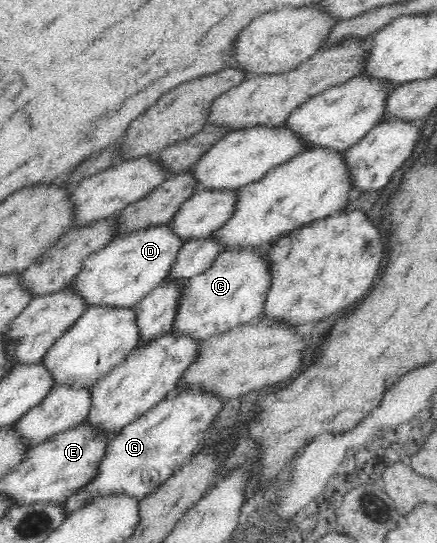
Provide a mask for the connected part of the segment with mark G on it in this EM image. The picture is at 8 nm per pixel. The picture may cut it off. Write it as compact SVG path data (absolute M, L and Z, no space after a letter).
M183 392L159 401L136 421L110 437L91 480L60 503L64 516L78 512L100 497L144 499L191 459L214 417L225 410L224 401L205 393Z

